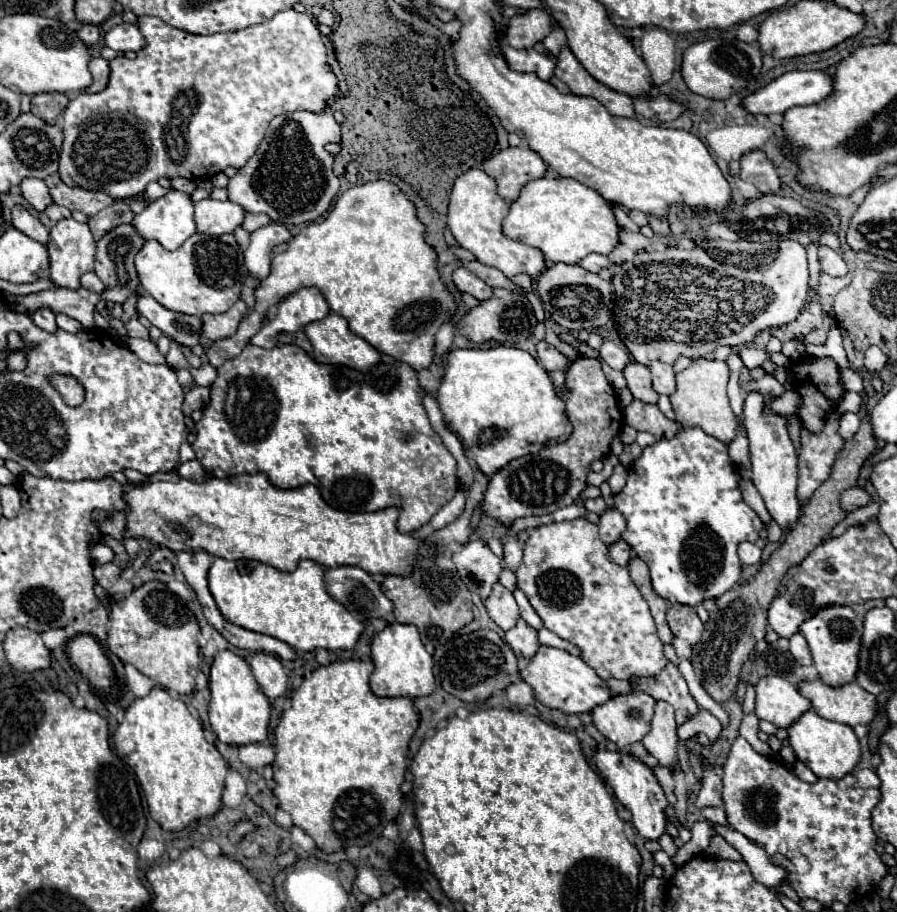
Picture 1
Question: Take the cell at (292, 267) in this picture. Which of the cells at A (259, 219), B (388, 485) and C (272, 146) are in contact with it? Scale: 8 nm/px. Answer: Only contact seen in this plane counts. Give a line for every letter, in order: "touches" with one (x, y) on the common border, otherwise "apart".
A: apart
B: touches (234, 357)
C: touches (326, 211)

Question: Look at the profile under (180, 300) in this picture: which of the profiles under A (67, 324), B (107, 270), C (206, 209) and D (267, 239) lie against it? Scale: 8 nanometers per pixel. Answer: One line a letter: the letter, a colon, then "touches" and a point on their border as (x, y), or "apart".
A: apart
B: touches (134, 265)
C: touches (214, 235)
D: touches (242, 261)

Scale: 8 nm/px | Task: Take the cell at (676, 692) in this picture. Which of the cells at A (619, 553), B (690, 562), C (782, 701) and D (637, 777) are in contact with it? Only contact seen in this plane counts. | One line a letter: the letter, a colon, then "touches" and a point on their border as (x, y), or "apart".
A: apart
B: apart
C: apart
D: apart

